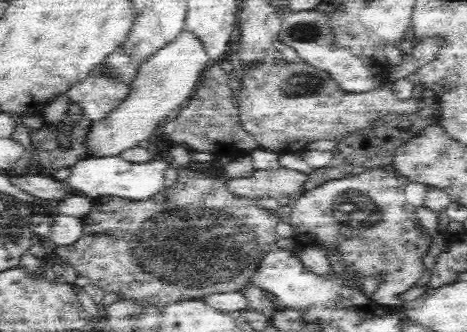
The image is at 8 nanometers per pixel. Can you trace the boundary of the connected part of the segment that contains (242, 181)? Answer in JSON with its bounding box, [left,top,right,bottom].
[227,169,307,202]

